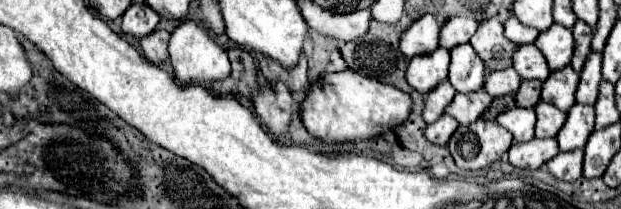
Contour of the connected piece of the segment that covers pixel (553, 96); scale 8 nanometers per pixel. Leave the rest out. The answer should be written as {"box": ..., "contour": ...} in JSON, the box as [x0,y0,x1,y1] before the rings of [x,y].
{"box":[541,66,579,112],"contour":[[[563,66],[553,70],[549,78],[543,82],[541,100],[559,106],[559,110],[567,112],[575,104],[575,90],[579,84],[579,74],[573,72],[571,66]]]}

